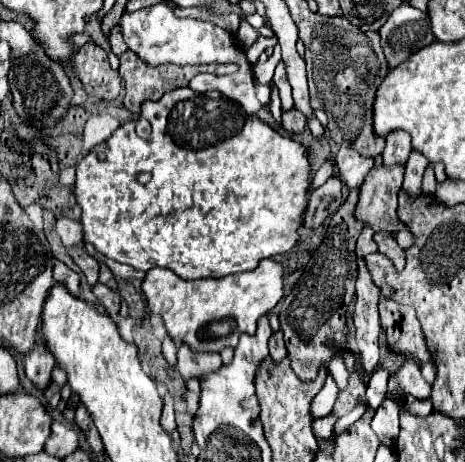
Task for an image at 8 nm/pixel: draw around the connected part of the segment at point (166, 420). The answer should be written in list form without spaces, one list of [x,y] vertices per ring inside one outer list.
[[[170,393],[164,395],[162,427],[164,427],[164,431],[168,431],[168,433],[172,433],[172,431],[176,429],[176,421],[174,421],[174,403],[172,403],[172,395],[170,395]]]

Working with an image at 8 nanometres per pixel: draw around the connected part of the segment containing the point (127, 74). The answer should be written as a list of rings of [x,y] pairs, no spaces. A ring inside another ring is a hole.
[[[126,51],[124,55],[120,55],[120,75],[124,79],[124,85],[126,85],[126,97],[124,97],[124,105],[134,113],[134,115],[140,115],[140,107],[144,101],[152,99],[152,101],[158,101],[164,93],[168,91],[174,91],[178,87],[188,87],[190,79],[196,75],[196,73],[214,73],[214,75],[230,75],[230,73],[236,73],[238,71],[238,65],[236,63],[228,63],[228,65],[210,65],[210,67],[190,67],[190,65],[170,65],[170,63],[164,63],[160,67],[152,67],[152,65],[146,65],[144,59],[136,57],[134,51]]]

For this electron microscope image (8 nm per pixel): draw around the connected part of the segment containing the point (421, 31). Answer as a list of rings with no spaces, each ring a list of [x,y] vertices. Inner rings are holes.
[[[402,3],[380,29],[382,49],[390,67],[406,61],[414,51],[434,41],[428,13]]]

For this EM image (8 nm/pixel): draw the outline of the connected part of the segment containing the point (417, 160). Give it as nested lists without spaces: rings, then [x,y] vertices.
[[[412,151],[408,163],[406,163],[406,173],[404,173],[404,185],[402,191],[416,197],[422,195],[422,175],[424,169],[428,167],[428,159],[424,159],[420,153]]]

